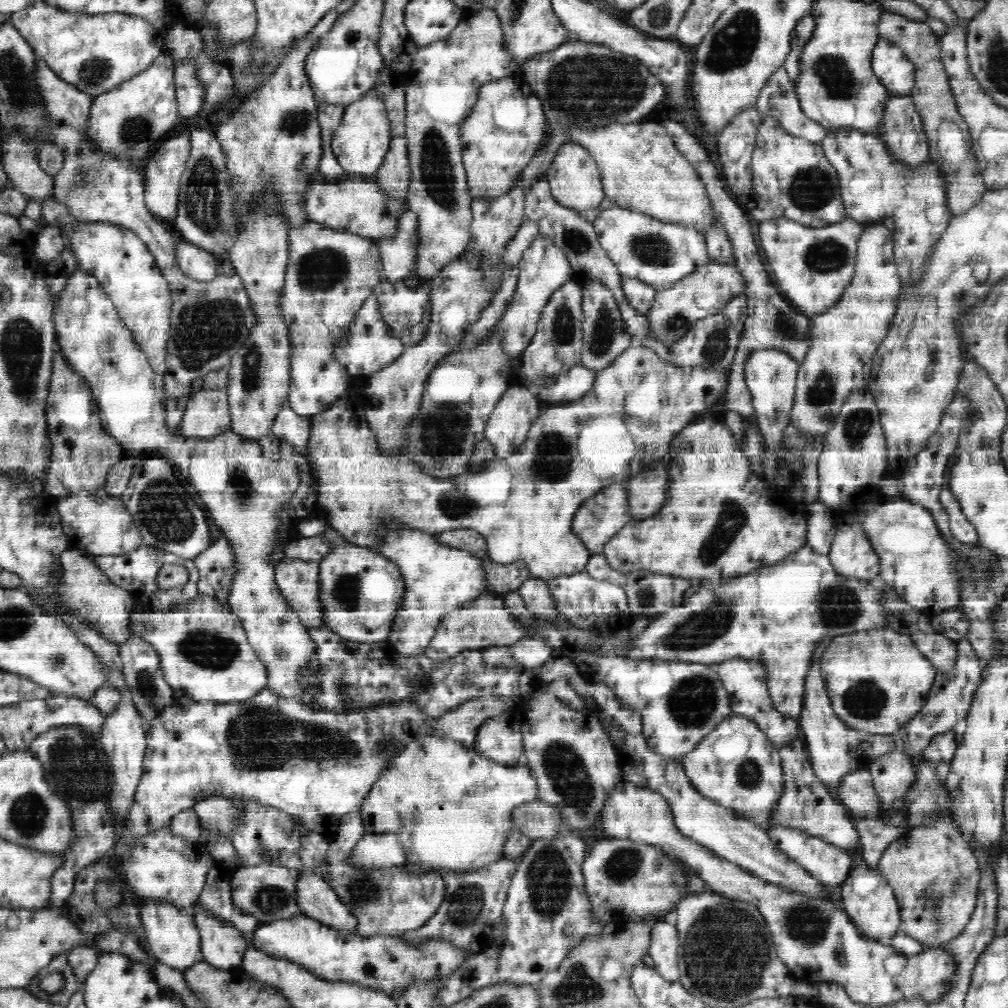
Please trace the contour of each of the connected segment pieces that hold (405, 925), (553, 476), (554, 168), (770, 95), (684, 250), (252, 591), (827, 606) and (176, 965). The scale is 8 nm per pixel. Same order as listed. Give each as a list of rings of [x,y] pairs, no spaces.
[[[359,811],[344,816],[339,827],[333,830],[328,854],[320,865],[324,879],[357,918],[356,932],[363,937],[400,936],[406,931],[424,926],[445,900],[445,880],[439,874],[439,870],[436,874],[414,874],[408,873],[404,868],[353,869],[349,867],[350,851],[365,834]]]
[[[633,342],[625,352],[597,372],[594,388],[580,400],[564,401],[553,404],[539,415],[532,424],[527,439],[515,454],[509,454],[504,460],[512,474],[512,488],[508,500],[498,506],[478,508],[466,494],[466,476],[459,474],[447,479],[434,478],[420,471],[420,467],[407,456],[388,456],[379,451],[377,438],[371,433],[368,421],[360,403],[352,401],[347,392],[332,403],[328,410],[314,415],[311,420],[312,430],[304,454],[309,461],[311,477],[319,482],[317,504],[326,512],[325,520],[329,527],[337,530],[349,543],[370,549],[381,545],[379,530],[381,524],[390,521],[402,523],[412,530],[428,533],[454,531],[459,528],[471,528],[478,531],[487,542],[487,551],[492,562],[506,564],[514,560],[523,560],[533,578],[544,579],[582,572],[592,554],[583,544],[580,536],[572,531],[571,524],[575,512],[588,498],[592,498],[604,488],[624,483],[646,468],[645,462],[664,458],[676,434],[699,418],[704,411],[710,410],[723,399],[728,388],[727,370],[704,369],[701,367],[676,367],[662,364],[666,372],[666,396],[668,404],[648,423],[631,418],[624,412],[626,392],[638,386],[648,372],[654,370],[656,360],[660,358],[654,349]]]
[[[576,141],[560,146],[554,161],[547,170],[546,177],[554,200],[562,206],[577,211],[591,211],[604,200],[603,181],[597,162],[593,160],[588,150]]]
[[[783,65],[776,68],[776,72],[768,76],[764,88],[760,90],[755,107],[762,119],[771,115],[788,132],[806,137],[809,141],[821,142],[828,130],[802,112],[794,83]]]
[[[617,205],[600,211],[592,224],[601,247],[622,276],[651,284],[658,292],[710,261],[705,234],[682,221],[658,220],[647,213]]]
[[[230,429],[224,432],[224,436],[216,436],[212,440],[180,440],[176,444],[172,454],[164,454],[166,460],[171,460],[182,472],[182,478],[188,482],[197,493],[198,499],[204,503],[205,511],[212,518],[212,522],[222,530],[223,536],[232,541],[232,547],[236,552],[236,563],[238,563],[238,574],[234,576],[228,603],[226,606],[240,619],[247,633],[247,639],[255,653],[264,662],[267,674],[267,688],[274,691],[281,698],[305,699],[314,687],[308,681],[302,683],[306,676],[306,668],[310,666],[312,658],[316,656],[316,641],[311,636],[309,628],[300,622],[286,597],[279,592],[275,581],[275,567],[271,562],[271,552],[279,547],[275,544],[275,534],[284,524],[278,517],[282,506],[294,497],[295,491],[300,485],[300,475],[297,472],[296,463],[288,458],[273,461],[264,458],[262,447],[258,441],[247,442],[236,436]]]
[[[808,544],[801,545],[776,564],[738,576],[742,578],[708,580],[706,577],[706,584],[700,586],[688,602],[674,605],[662,616],[653,618],[652,624],[629,642],[622,656],[664,656],[664,660],[699,661],[714,666],[736,656],[760,659],[766,663],[772,704],[780,712],[798,719],[803,711],[805,676],[820,642],[885,624],[879,590],[869,581],[842,576],[835,571],[828,555],[815,552]]]
[[[148,899],[143,901],[140,906],[140,921],[148,951],[168,967],[182,972],[190,970],[201,959],[201,934],[198,925],[194,926],[192,916],[172,904],[159,904]]]

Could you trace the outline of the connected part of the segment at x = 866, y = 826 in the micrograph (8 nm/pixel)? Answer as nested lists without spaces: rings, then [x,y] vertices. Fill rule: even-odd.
[[[860,818],[856,826],[860,828],[860,836],[864,836],[863,858],[869,867],[877,867],[882,854],[894,840],[910,830],[908,820],[902,821],[902,827],[884,820]]]

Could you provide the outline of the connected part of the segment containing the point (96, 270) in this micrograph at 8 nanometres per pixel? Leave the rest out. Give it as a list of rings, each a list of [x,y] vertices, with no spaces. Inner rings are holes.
[[[110,222],[80,224],[70,232],[61,232],[62,238],[65,239],[66,233],[72,239],[72,249],[78,260],[77,270],[91,273],[100,281],[113,300],[118,316],[133,332],[134,340],[148,358],[151,368],[156,375],[164,376],[171,329],[171,289],[147,243],[133,230]]]

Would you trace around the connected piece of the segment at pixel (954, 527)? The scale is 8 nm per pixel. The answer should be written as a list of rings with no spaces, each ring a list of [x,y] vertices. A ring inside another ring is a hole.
[[[944,488],[939,498],[940,503],[942,503],[945,512],[949,516],[949,527],[952,536],[956,537],[961,543],[978,544],[979,538],[975,525],[967,519],[951,490]]]

